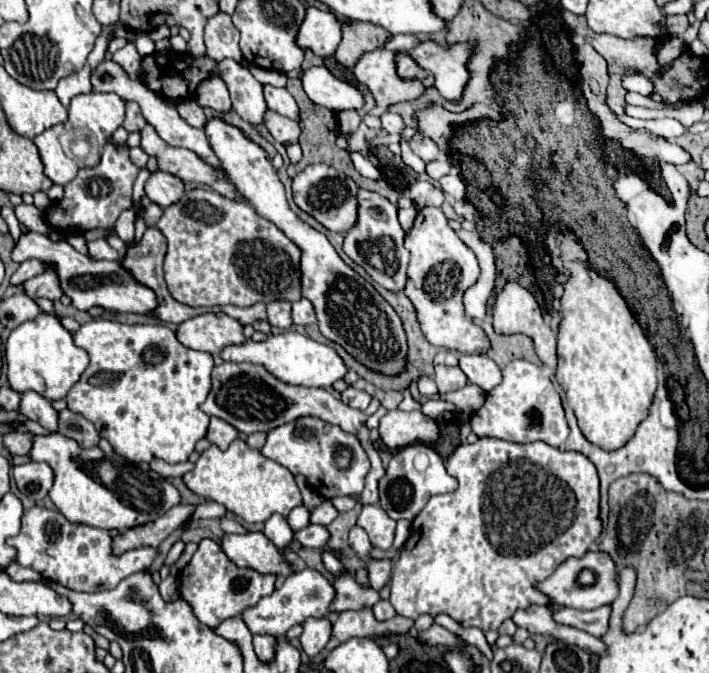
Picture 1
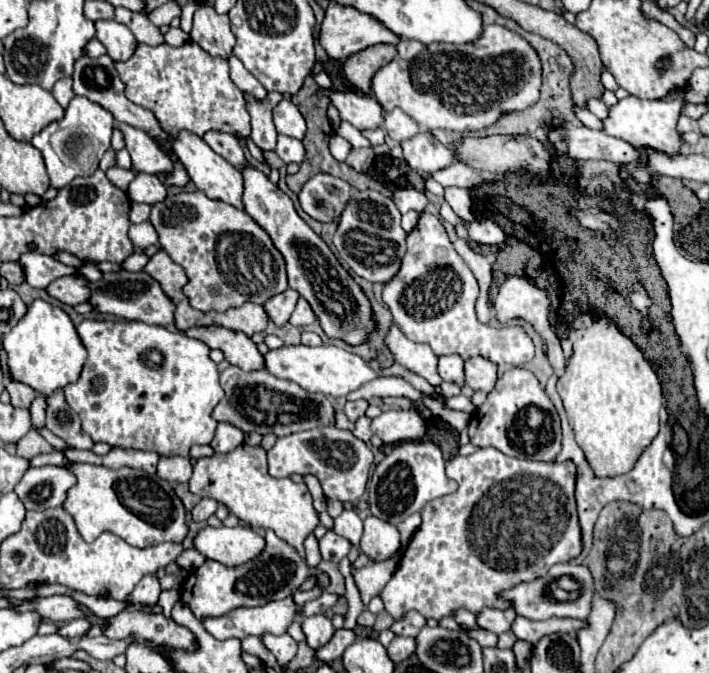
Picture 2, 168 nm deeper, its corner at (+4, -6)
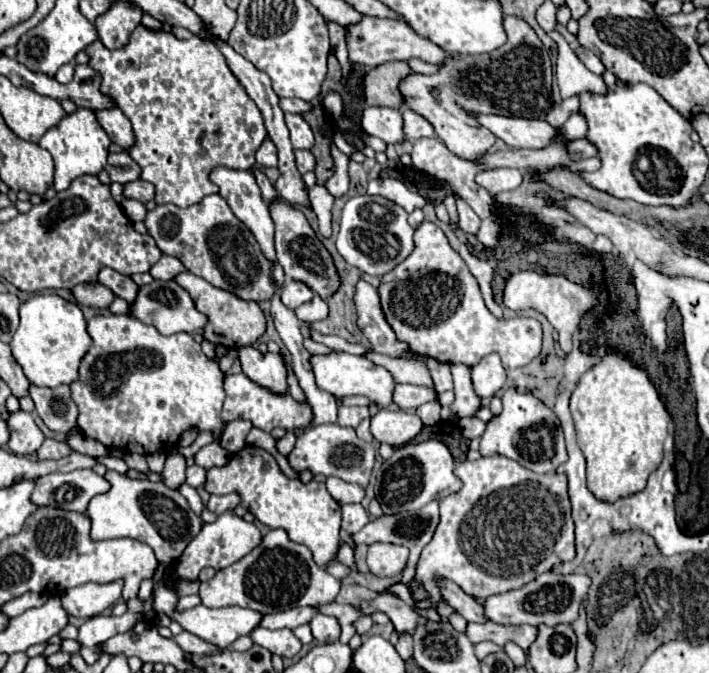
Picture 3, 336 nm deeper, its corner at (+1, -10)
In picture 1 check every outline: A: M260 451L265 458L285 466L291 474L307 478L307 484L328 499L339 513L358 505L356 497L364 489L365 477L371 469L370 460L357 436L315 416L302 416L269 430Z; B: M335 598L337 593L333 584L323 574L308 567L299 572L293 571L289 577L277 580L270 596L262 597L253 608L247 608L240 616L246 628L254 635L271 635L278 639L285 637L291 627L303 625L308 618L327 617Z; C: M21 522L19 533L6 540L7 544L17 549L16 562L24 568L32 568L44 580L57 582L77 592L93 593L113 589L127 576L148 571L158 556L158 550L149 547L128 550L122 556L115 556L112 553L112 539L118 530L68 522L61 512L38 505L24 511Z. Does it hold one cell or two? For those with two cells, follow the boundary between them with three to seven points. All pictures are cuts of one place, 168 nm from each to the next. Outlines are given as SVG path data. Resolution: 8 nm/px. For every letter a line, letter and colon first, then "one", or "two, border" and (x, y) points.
A: two, border (355, 497), (353, 495), (337, 495), (328, 499)
B: one
C: one

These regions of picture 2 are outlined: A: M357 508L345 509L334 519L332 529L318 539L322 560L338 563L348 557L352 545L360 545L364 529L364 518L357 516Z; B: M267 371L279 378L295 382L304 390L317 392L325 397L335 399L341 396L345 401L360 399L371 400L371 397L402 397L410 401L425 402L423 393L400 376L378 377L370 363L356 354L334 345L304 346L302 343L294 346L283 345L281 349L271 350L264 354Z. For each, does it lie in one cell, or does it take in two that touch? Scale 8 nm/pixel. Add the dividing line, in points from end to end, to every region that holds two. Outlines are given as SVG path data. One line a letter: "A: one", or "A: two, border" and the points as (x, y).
A: two, border (332, 528), (342, 536), (352, 544)
B: two, border (377, 377), (354, 389), (344, 399)

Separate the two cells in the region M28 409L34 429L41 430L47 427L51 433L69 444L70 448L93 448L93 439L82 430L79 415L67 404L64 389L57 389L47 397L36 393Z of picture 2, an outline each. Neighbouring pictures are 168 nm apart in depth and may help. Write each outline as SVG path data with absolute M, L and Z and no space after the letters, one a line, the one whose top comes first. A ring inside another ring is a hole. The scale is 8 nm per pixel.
M57 389L45 397L46 427L55 436L69 444L70 448L91 450L93 439L82 430L77 412L67 404L64 389Z
M36 393L35 399L31 402L31 407L28 409L31 412L32 424L34 429L41 430L46 427L46 396L43 394Z

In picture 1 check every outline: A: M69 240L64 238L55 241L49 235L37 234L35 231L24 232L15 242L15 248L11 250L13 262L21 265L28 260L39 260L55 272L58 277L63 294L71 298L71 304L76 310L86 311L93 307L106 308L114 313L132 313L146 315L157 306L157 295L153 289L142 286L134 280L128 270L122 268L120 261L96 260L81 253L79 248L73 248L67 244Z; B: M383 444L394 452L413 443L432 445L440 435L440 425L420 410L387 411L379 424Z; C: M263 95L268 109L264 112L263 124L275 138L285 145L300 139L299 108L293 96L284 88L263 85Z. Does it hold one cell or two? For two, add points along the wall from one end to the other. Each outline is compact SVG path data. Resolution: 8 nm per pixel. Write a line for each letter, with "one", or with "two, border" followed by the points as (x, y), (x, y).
A: one
B: one
C: two, border (268, 109), (277, 111), (297, 121)

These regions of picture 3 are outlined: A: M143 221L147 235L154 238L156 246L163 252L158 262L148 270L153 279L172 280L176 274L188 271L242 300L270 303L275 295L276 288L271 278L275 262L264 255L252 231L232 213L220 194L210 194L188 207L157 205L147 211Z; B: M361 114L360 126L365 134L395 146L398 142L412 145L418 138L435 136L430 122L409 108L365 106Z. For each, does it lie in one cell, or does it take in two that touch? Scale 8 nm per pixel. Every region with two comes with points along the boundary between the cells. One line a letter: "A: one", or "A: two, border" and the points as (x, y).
A: two, border (163, 254), (175, 257), (186, 270)
B: two, border (400, 110), (402, 132), (406, 143)

